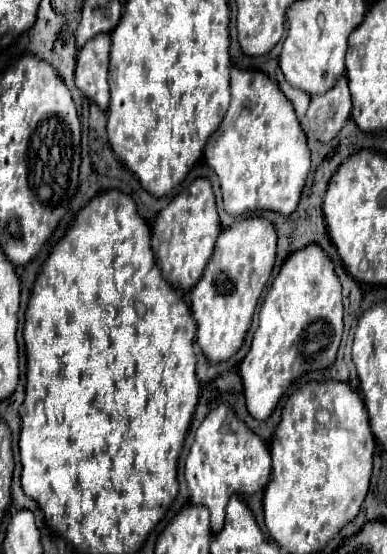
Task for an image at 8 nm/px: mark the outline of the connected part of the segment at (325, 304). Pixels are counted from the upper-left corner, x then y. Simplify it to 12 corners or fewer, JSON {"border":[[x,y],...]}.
{"border":[[312,243],[274,279],[240,363],[266,421],[342,339],[342,285]]}

